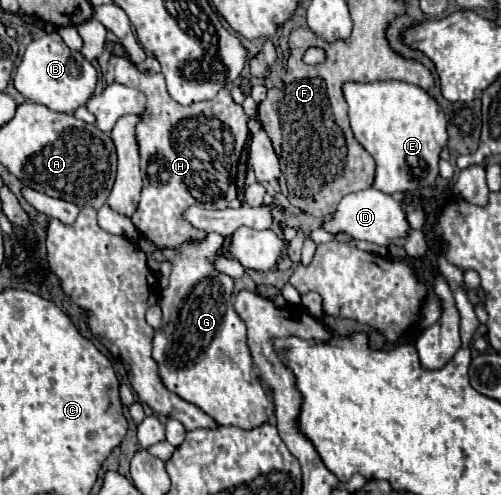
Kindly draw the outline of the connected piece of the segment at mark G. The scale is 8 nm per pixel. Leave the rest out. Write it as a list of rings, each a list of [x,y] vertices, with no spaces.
[[[210,232],[200,244],[184,244],[178,250],[160,250],[172,262],[172,274],[168,278],[168,288],[160,294],[162,308],[162,328],[154,334],[154,360],[160,368],[160,378],[166,388],[184,398],[186,402],[198,406],[208,416],[212,416],[220,426],[236,426],[244,430],[258,428],[260,424],[274,422],[274,402],[264,390],[262,380],[254,374],[252,354],[246,344],[246,328],[232,306],[234,282],[230,276],[216,272],[212,258],[222,248],[224,236]]]

